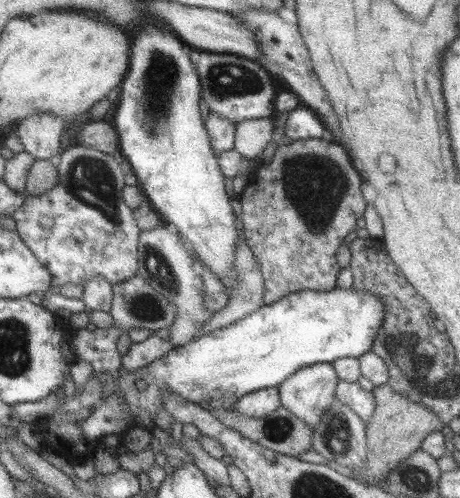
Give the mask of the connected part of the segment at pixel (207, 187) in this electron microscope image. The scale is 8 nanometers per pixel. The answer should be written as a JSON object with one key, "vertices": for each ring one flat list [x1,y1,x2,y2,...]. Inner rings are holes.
{"vertices":[[145,23,131,43,129,70,119,93,114,127,119,135,119,149,125,156,126,167,136,175,146,199,163,218,164,224,186,240,197,259,209,267,230,292,237,285,238,277,235,261,239,240,236,219,239,216,226,192,226,177,220,171,211,137,205,128,205,113,198,106,201,85,199,75,194,71,191,50,168,28,157,23]]}

